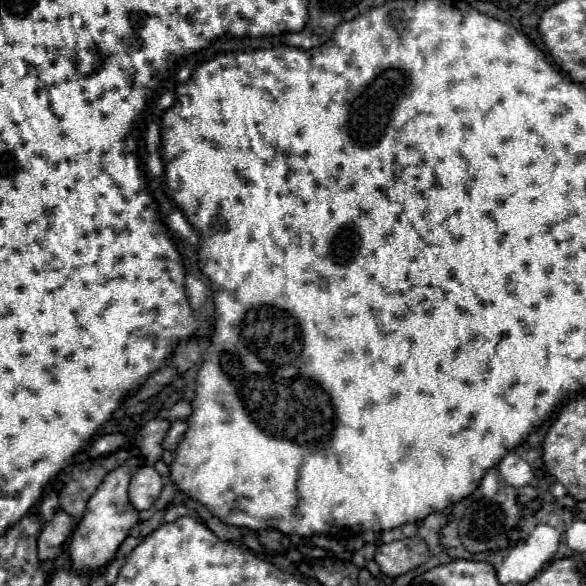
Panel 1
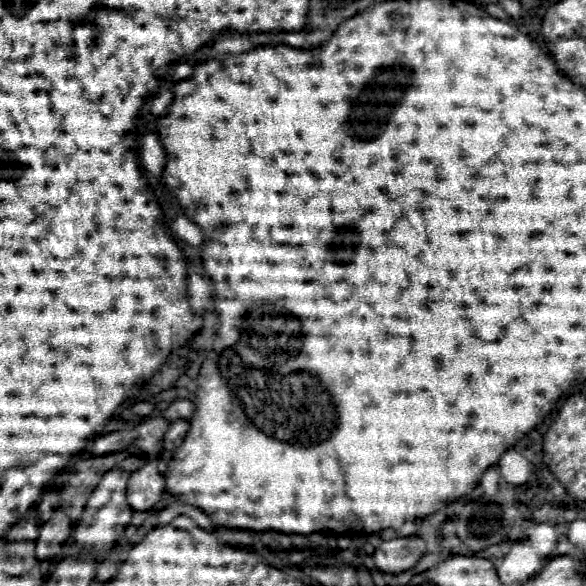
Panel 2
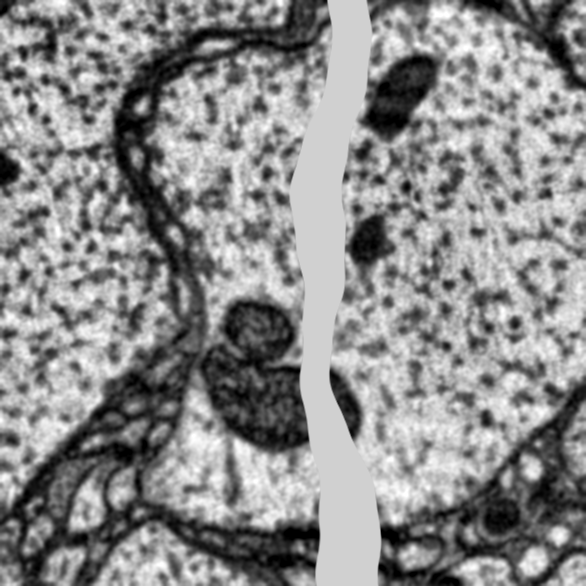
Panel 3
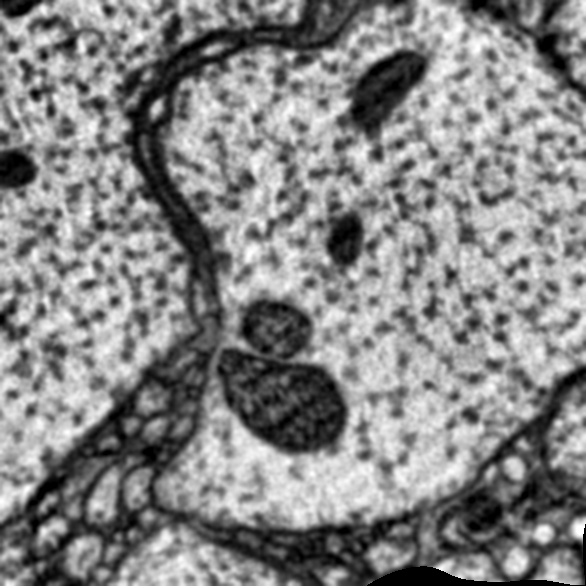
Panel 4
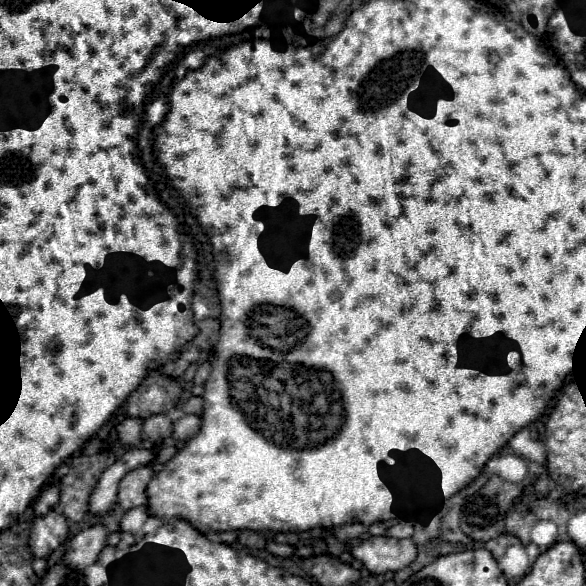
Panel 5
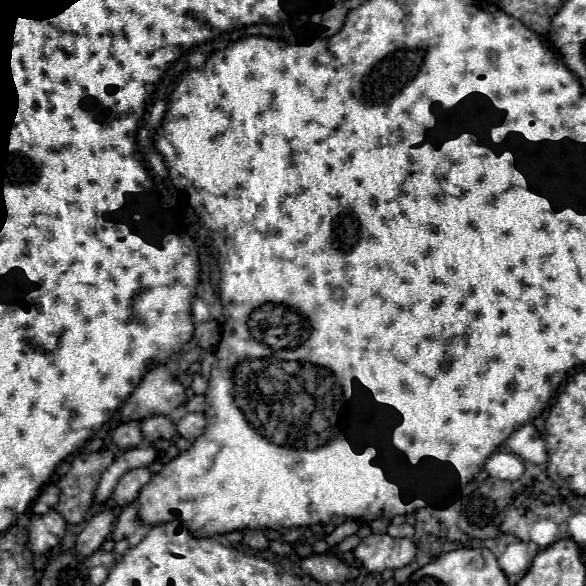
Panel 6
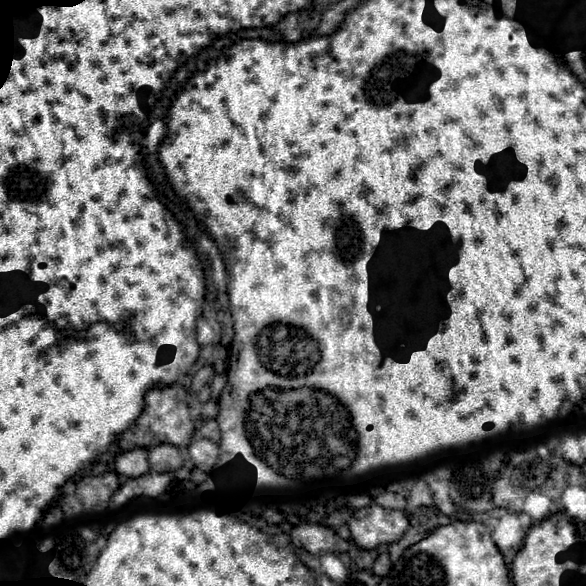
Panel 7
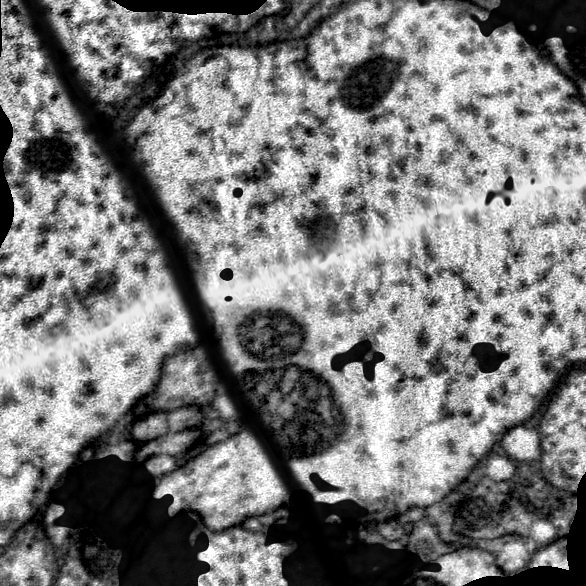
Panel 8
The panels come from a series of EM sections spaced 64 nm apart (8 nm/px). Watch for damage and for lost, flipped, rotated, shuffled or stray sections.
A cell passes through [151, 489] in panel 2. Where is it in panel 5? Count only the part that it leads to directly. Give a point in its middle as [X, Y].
[132, 490]

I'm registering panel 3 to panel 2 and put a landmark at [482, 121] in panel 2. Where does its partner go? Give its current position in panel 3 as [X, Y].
[493, 121]

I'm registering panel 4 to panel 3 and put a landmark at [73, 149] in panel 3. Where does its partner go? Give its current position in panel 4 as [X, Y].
[89, 149]

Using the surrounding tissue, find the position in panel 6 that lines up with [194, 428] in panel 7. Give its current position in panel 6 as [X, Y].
[187, 399]

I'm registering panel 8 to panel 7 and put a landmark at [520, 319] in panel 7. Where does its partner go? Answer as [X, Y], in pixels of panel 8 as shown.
[507, 297]

